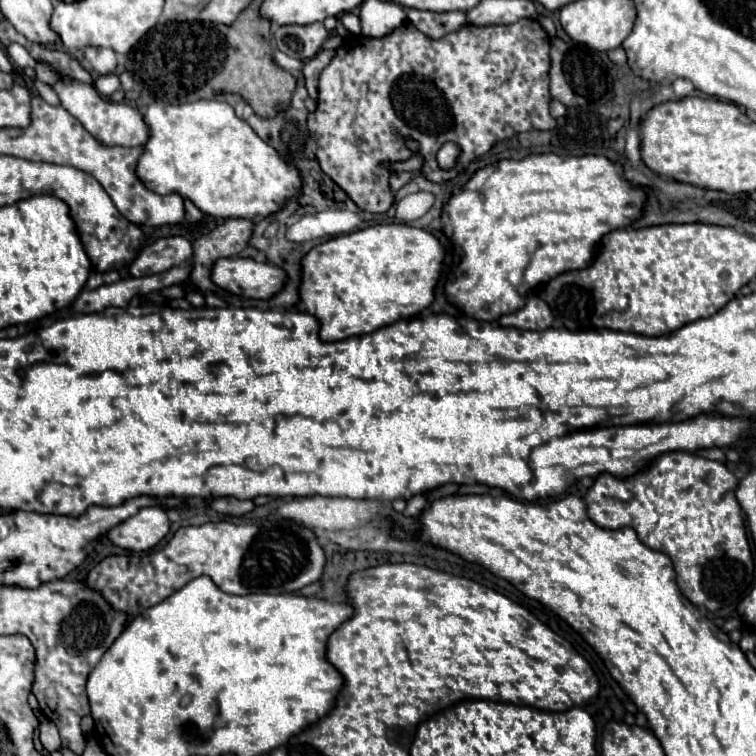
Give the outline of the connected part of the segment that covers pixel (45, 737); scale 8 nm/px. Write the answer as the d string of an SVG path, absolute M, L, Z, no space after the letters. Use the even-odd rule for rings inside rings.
M44 720L44 722L40 724L40 740L42 740L44 748L56 748L56 750L62 748L58 728L56 728L50 720Z

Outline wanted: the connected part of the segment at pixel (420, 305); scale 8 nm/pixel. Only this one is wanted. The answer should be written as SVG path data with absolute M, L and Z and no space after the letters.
M376 224L330 238L302 260L300 304L296 308L320 320L324 342L370 334L430 308L444 258L446 248L436 236L408 224Z

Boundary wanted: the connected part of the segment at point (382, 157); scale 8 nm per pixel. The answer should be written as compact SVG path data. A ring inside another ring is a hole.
M522 18L516 24L508 24L508 26L484 26L484 28L480 28L480 26L466 24L460 30L446 34L440 40L430 40L420 30L416 30L410 22L404 22L402 26L398 26L394 32L386 34L384 38L354 36L354 38L344 40L342 46L336 50L330 66L320 74L318 108L314 112L308 112L308 132L310 132L312 140L318 146L316 158L320 162L320 168L360 206L360 210L380 214L380 212L388 212L388 208L394 204L394 192L390 190L390 184L388 184L392 172L386 166L382 166L382 164L384 162L404 162L404 160L408 160L412 156L412 152L404 144L404 138L406 136L410 136L410 138L414 138L414 140L420 142L420 154L424 156L422 174L428 180L432 180L432 182L448 182L454 176L462 174L472 160L476 160L478 156L486 154L496 142L506 140L506 138L512 138L514 134L528 132L528 130L552 130L556 126L556 120L548 112L548 106L550 106L550 100L552 100L550 98L550 92L548 92L548 80L550 80L548 78L548 70L550 70L550 56L548 56L548 52L550 52L550 38L544 32L544 28L540 26L540 22L538 20L532 20L532 18ZM444 142L456 142L462 148L462 156L460 156L456 168L450 170L450 172L440 170L438 168L438 162L436 162L436 152L438 152L438 148Z

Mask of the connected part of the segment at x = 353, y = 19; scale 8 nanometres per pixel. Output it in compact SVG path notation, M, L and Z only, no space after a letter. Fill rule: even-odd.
M346 12L346 14L340 16L340 20L342 20L346 30L350 30L352 34L360 34L360 20L358 20L358 16L354 16L352 12Z

